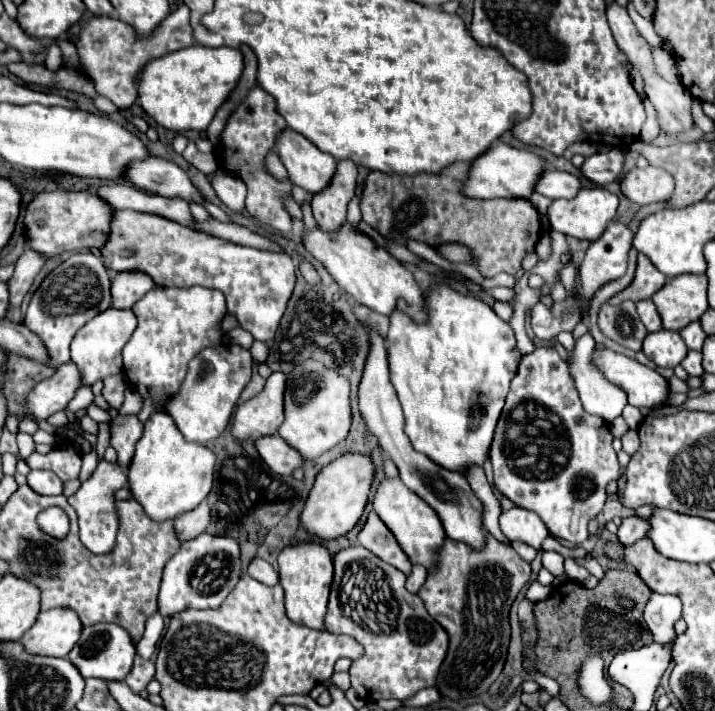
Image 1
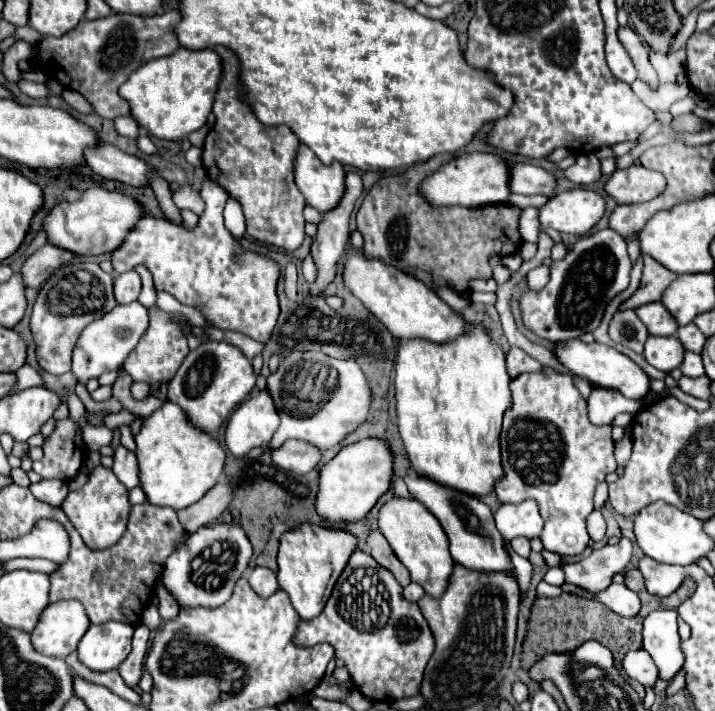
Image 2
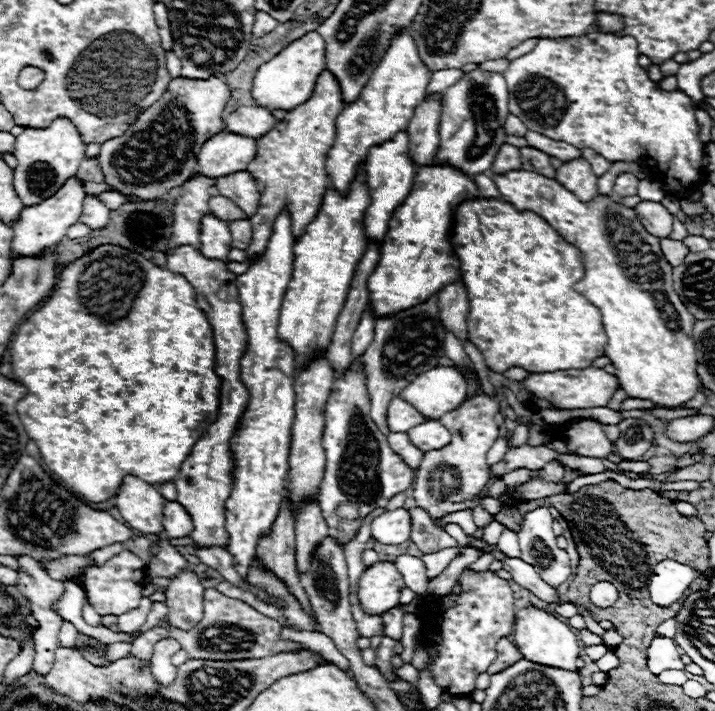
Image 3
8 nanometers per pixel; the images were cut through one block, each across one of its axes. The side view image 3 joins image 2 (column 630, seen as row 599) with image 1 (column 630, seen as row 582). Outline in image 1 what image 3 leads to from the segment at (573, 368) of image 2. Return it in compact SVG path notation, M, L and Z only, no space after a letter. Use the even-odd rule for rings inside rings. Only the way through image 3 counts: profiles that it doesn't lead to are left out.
M596 348L592 362L612 384L628 394L628 404L632 406L644 406L652 410L670 394L668 382L658 372L636 360L630 360L624 354L608 348Z

